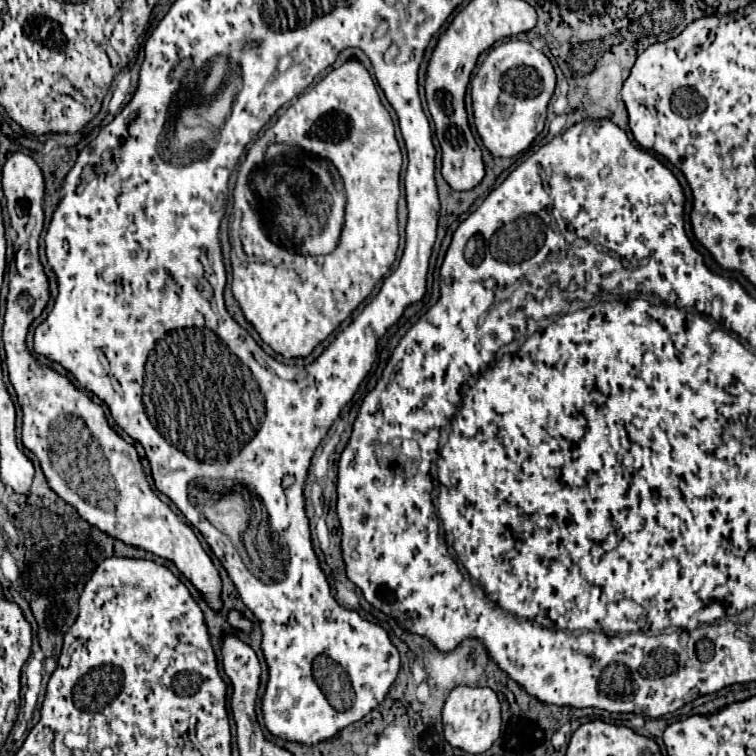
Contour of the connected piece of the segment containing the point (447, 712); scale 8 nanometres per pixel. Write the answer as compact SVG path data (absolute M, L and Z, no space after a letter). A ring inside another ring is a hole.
M455 687L443 705L443 735L451 747L471 755L485 753L499 737L501 707L495 691L489 687Z

